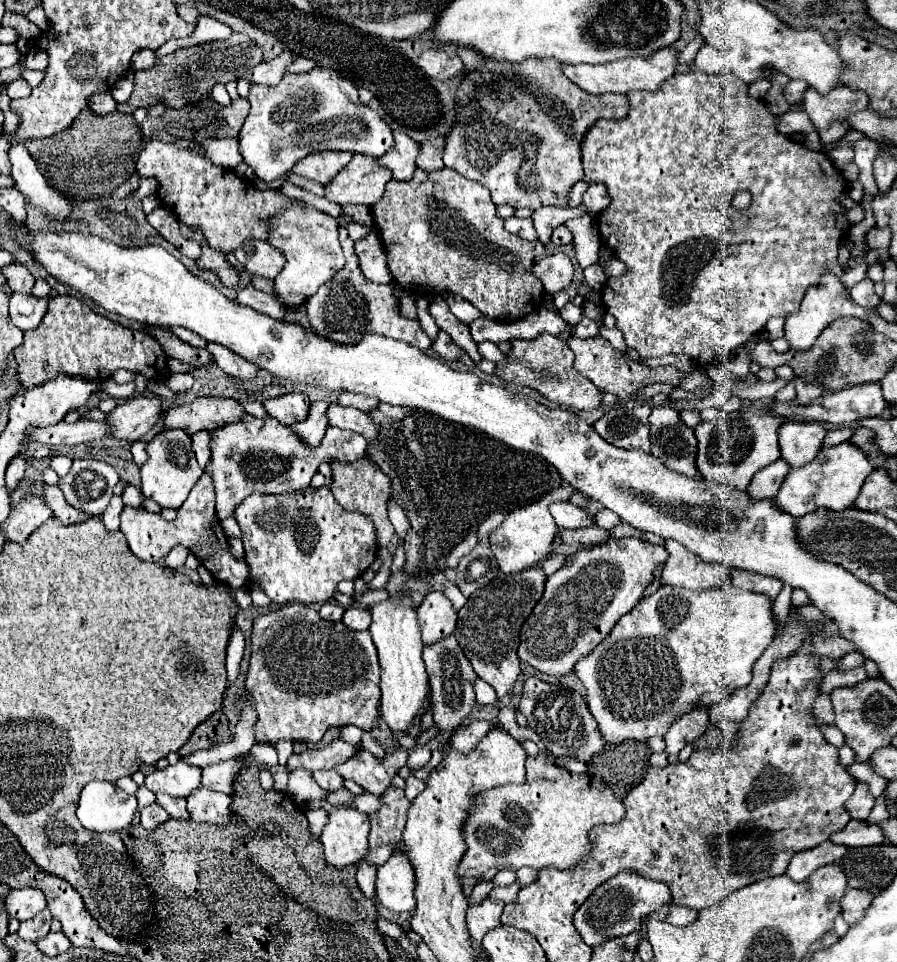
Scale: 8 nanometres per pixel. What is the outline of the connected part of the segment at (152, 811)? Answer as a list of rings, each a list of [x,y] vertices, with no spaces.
[[[154,802],[142,810],[142,826],[160,826],[162,822],[166,822],[170,818],[172,816],[158,802]]]

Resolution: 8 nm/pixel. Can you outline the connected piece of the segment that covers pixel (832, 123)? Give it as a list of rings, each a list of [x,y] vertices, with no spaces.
[[[848,86],[834,88],[830,94],[820,96],[814,88],[804,92],[802,108],[814,122],[822,144],[830,144],[846,136],[848,116],[868,108],[868,94],[862,90],[852,90]]]

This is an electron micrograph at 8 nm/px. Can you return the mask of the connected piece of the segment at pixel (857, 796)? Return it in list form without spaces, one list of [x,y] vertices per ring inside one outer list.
[[[857,780],[856,792],[852,794],[852,800],[848,800],[846,810],[850,812],[852,818],[856,818],[856,820],[866,820],[866,818],[868,818],[868,812],[871,812],[873,806],[874,796],[870,794],[864,782]]]

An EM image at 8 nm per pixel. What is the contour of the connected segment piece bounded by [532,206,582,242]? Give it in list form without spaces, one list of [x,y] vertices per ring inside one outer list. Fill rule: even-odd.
[[[546,206],[546,208],[540,208],[540,210],[534,210],[532,214],[532,220],[534,220],[534,228],[538,232],[538,240],[540,242],[550,242],[552,238],[552,230],[560,224],[564,224],[568,218],[576,218],[580,216],[582,212],[578,208],[552,208],[552,206]]]

